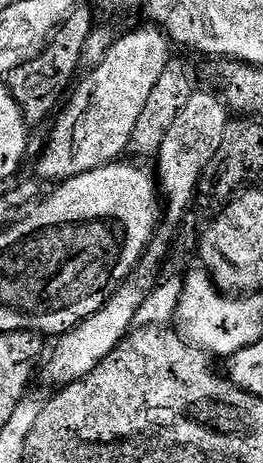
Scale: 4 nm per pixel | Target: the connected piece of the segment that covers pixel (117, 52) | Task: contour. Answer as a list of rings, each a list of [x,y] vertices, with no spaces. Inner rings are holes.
[[[149,28],[134,29],[119,36],[91,68],[94,70],[73,86],[64,108],[57,114],[58,122],[50,133],[50,142],[38,161],[37,176],[43,182],[61,183],[96,167],[115,164],[121,158],[118,156],[129,150],[130,136],[136,123],[140,123],[148,94],[172,59],[170,38],[161,28]]]

